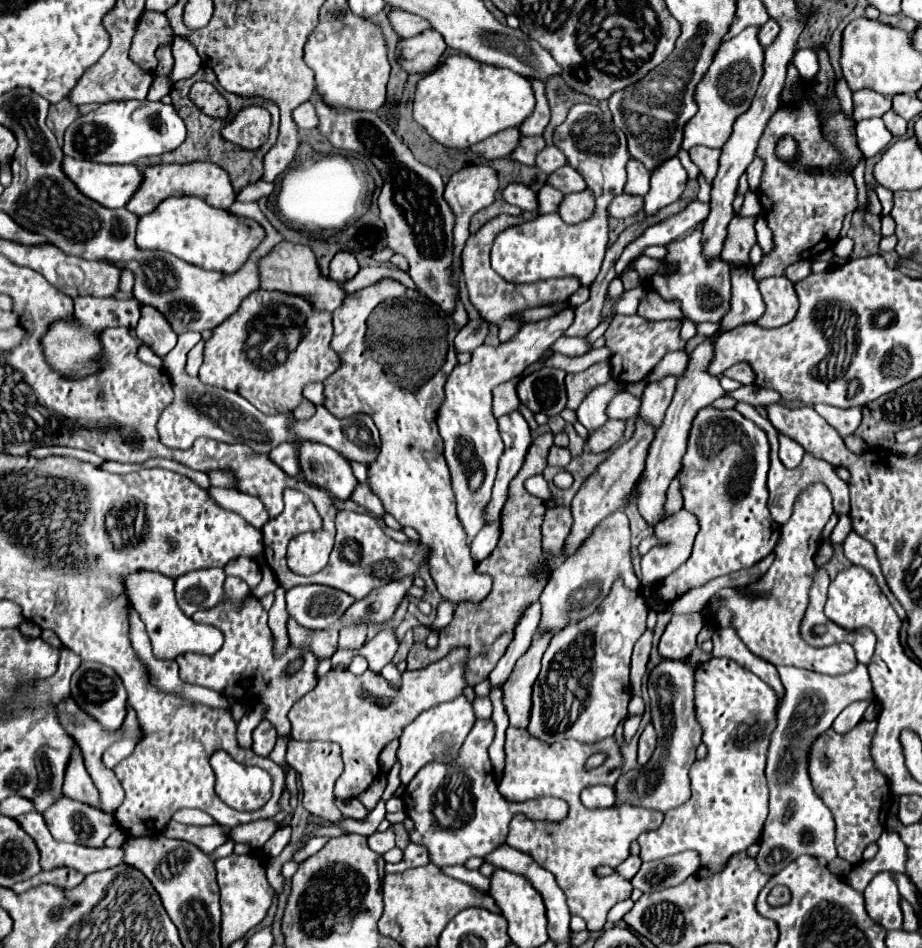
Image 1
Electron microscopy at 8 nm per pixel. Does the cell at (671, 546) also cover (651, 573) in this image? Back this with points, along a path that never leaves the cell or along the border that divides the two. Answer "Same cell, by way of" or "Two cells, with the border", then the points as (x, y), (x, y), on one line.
Same cell, by way of (654, 571)

